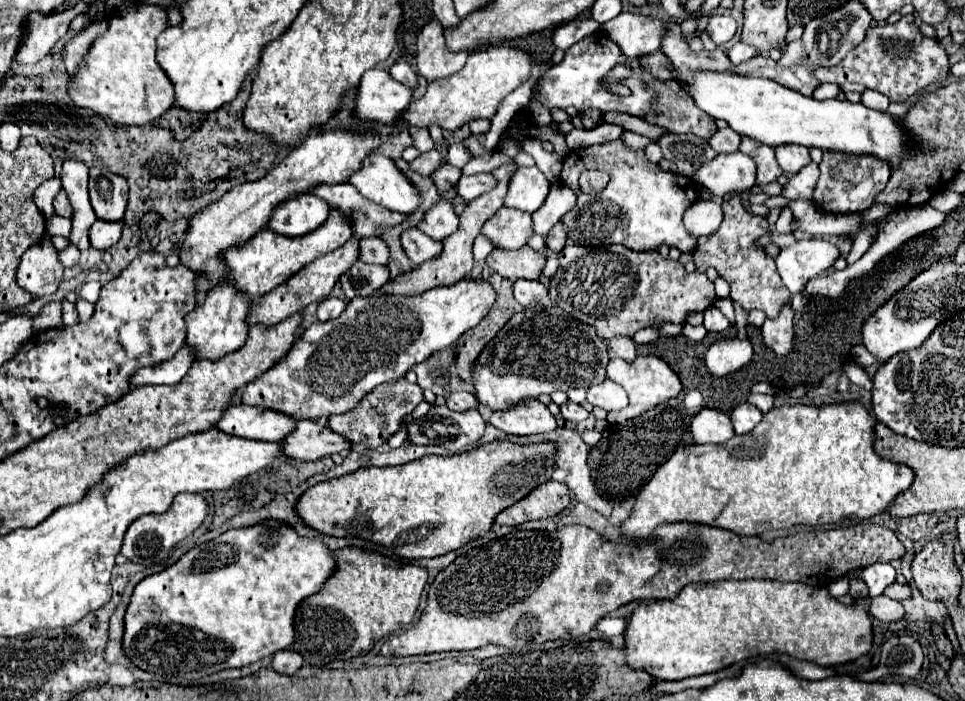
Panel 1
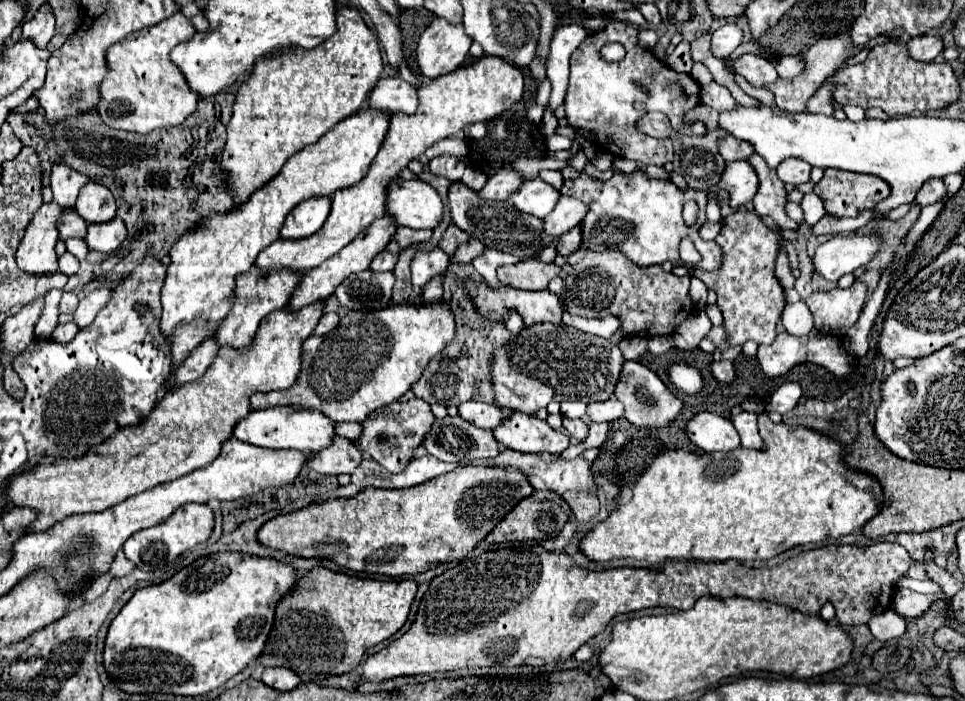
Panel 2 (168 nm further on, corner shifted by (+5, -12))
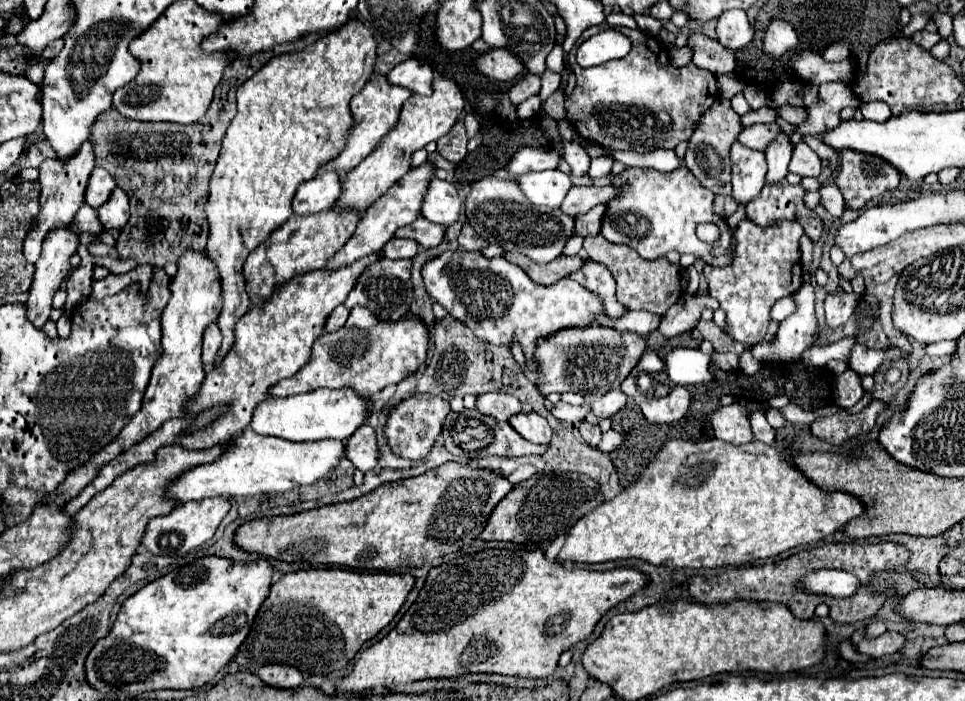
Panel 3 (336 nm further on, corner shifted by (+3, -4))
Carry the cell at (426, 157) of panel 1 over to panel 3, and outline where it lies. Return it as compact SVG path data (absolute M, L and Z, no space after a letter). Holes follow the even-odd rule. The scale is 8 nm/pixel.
M456 122L456 126L452 126L452 130L438 140L438 154L454 164L458 164L466 156L464 122Z

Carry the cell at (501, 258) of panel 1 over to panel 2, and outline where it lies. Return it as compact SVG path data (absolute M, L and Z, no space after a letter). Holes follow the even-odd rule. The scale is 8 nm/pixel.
M524 260L512 266L498 268L498 278L506 286L514 286L520 290L544 290L550 280L560 274L560 266L546 264L540 260Z

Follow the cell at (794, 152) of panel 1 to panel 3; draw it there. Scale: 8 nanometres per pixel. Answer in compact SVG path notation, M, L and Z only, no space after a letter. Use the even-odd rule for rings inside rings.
M798 142L792 152L790 172L798 174L798 176L818 176L820 170L822 170L822 166L820 166L820 158L816 156L816 152L808 144Z

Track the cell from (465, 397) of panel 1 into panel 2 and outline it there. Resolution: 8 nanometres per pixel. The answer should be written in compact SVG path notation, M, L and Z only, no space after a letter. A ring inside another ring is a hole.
M476 400L460 404L458 412L470 424L474 424L478 428L484 428L484 430L494 430L496 426L500 426L506 420L502 406L486 404L486 402L476 402Z

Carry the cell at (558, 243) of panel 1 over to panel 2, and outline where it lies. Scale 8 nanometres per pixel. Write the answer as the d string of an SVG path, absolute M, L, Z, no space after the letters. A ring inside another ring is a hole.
M576 226L574 230L570 230L570 232L566 232L566 234L562 234L562 236L558 238L556 250L558 250L558 254L568 256L568 254L576 252L576 250L580 248L580 244L582 244L582 228Z

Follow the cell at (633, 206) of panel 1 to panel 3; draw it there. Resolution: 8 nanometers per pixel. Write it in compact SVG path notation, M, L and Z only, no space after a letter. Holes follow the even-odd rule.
M682 166L672 172L658 172L654 168L626 168L612 180L612 184L620 188L620 192L608 202L608 210L604 212L600 228L600 234L604 238L616 244L632 246L646 260L654 260L676 250L680 254L694 254L710 266L728 266L732 262L734 252L726 252L720 258L712 258L712 244L700 242L694 232L698 222L714 222L720 228L720 238L716 244L724 250L730 248L732 236L728 232L728 224L712 212L714 194L708 188L704 188L690 174L688 168Z

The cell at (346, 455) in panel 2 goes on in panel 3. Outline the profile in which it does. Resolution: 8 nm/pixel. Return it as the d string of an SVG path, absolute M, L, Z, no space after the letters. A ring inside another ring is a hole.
M362 424L348 440L346 440L346 458L360 470L368 472L376 466L378 458L378 446L376 436L370 424Z

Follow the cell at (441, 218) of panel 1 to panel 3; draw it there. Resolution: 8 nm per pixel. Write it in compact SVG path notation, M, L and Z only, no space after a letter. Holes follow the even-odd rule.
M464 224L462 230L460 230L460 236L458 236L458 244L462 250L482 250L484 246L488 246L488 242L484 238L480 238L476 234L476 230L472 230L470 224Z

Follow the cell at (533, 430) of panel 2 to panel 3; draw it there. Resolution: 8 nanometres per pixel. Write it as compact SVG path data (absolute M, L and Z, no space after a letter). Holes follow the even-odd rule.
M536 412L530 414L516 414L510 420L510 426L522 434L522 438L526 438L528 442L534 444L548 444L552 438L552 428L548 424L548 420Z

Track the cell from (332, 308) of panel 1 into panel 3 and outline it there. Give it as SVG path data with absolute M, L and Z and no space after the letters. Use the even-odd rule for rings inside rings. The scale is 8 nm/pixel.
M344 304L336 306L336 308L332 310L332 314L328 316L328 320L326 320L326 326L324 326L324 330L326 330L326 332L336 332L338 328L342 328L342 326L344 326L346 318L348 318L348 308L346 308Z

